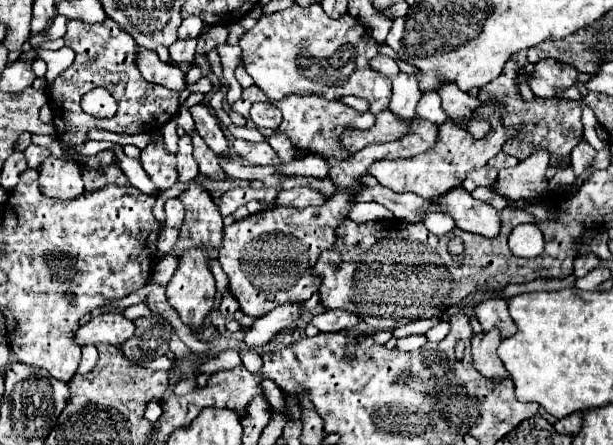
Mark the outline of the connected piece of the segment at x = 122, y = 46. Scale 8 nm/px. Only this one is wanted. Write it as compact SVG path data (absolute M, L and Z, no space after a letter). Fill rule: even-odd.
M111 18L95 26L85 24L81 20L69 20L63 40L65 40L65 46L69 46L75 54L79 50L77 60L75 60L77 70L75 74L67 76L67 86L53 86L53 90L47 92L49 106L59 114L65 112L65 118L53 118L53 124L57 128L57 138L63 142L63 146L85 142L87 132L91 128L103 128L111 132L123 132L123 134L153 132L153 130L163 128L163 124L169 122L177 114L179 94L175 90L167 90L163 86L143 80L135 64L135 46L137 46L135 40L127 32L123 32L115 22L111 22ZM81 72L83 76L79 76ZM97 86L105 86L111 92L111 96L117 100L119 116L101 120L101 118L87 116L81 110L79 106L81 96Z

